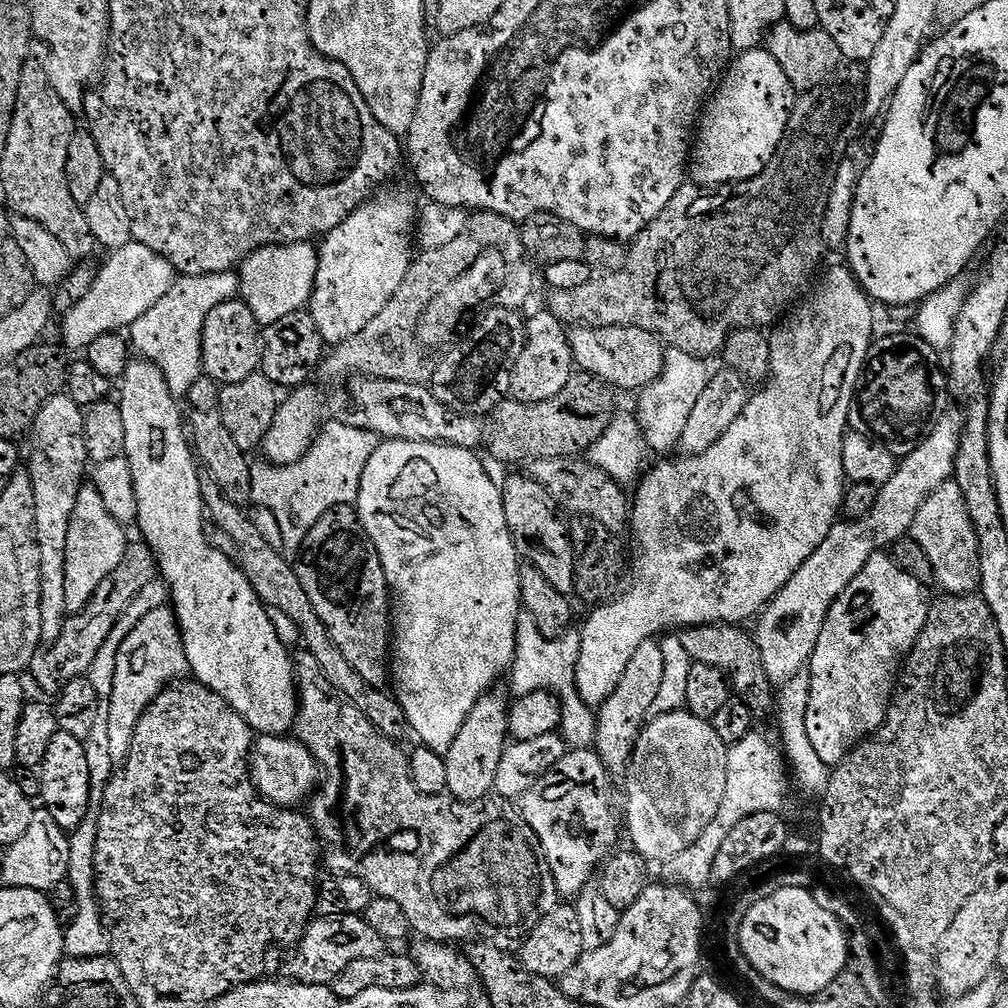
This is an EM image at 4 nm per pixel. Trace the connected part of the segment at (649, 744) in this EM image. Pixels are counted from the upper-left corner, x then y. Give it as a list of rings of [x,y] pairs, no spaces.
[[[687,710],[674,713],[662,714],[661,717],[648,720],[644,728],[640,732],[637,739],[636,749],[632,754],[632,760],[628,765],[626,773],[626,781],[628,780],[628,836],[632,839],[631,847],[634,851],[644,856],[649,862],[665,862],[674,858],[676,854],[681,854],[682,850],[687,850],[694,842],[701,837],[703,830],[714,821],[714,816],[718,812],[719,806],[722,804],[722,798],[726,794],[726,762],[728,761],[729,745],[722,742],[722,738],[718,738],[716,731],[712,729],[711,723],[697,716],[693,716]]]

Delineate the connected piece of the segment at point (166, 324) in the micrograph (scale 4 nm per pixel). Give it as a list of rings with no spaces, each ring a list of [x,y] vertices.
[[[173,287],[167,296],[161,298],[146,314],[139,316],[130,329],[130,344],[133,349],[140,348],[139,355],[150,360],[163,372],[169,382],[185,380],[191,382],[204,375],[204,360],[200,357],[201,325],[188,320],[188,308],[192,312],[207,313],[210,300],[200,296],[187,304],[188,292],[184,288]]]

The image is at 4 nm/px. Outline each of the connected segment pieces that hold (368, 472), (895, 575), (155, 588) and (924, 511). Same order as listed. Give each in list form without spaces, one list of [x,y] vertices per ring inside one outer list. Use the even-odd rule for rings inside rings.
[[[385,439],[385,440],[384,440],[384,441],[383,441],[383,442],[382,442],[382,443],[380,443],[380,445],[379,445],[379,446],[378,446],[378,450],[374,450],[374,454],[370,454],[370,462],[366,462],[366,470],[365,470],[365,471],[364,471],[364,473],[363,473],[363,474],[362,474],[362,486],[361,486],[361,487],[360,487],[360,493],[359,493],[359,494],[358,494],[358,498],[357,498],[357,499],[356,499],[356,501],[354,501],[354,508],[355,508],[355,511],[356,511],[356,512],[357,512],[357,513],[358,513],[358,515],[359,515],[359,518],[360,518],[360,525],[361,525],[361,526],[362,526],[362,527],[363,527],[363,528],[364,528],[364,535],[365,535],[365,536],[367,536],[367,537],[368,537],[368,539],[369,539],[369,540],[371,540],[371,541],[372,541],[372,544],[373,544],[373,545],[374,545],[374,547],[376,547],[376,549],[377,549],[377,550],[378,550],[378,554],[379,554],[379,555],[380,555],[380,561],[381,561],[381,562],[382,562],[382,566],[383,566],[383,567],[384,567],[384,573],[385,573],[385,574],[386,574],[386,578],[387,578],[387,579],[388,579],[388,587],[389,587],[389,589],[390,589],[390,592],[391,592],[391,595],[392,595],[392,596],[393,596],[393,597],[394,597],[394,647],[393,647],[393,648],[392,648],[392,649],[391,649],[391,652],[390,652],[390,676],[391,676],[391,679],[392,679],[392,680],[393,680],[393,681],[394,681],[394,688],[395,688],[395,684],[396,684],[396,692],[395,692],[395,691],[394,691],[394,699],[396,699],[396,701],[398,701],[398,703],[399,703],[399,704],[400,704],[400,705],[401,705],[401,706],[402,706],[402,710],[403,710],[403,711],[404,711],[404,713],[405,713],[405,714],[406,714],[406,718],[407,718],[407,719],[408,719],[408,727],[409,727],[409,729],[411,729],[411,731],[412,731],[412,732],[413,732],[413,733],[414,733],[414,736],[417,736],[417,738],[418,738],[418,739],[420,739],[420,740],[417,740],[417,741],[419,741],[419,743],[420,743],[420,744],[421,744],[421,745],[423,745],[423,747],[425,747],[425,748],[429,748],[429,749],[430,749],[430,750],[434,750],[434,751],[435,751],[435,752],[438,752],[438,753],[441,753],[441,754],[443,754],[443,753],[445,753],[445,752],[448,752],[448,751],[449,751],[449,750],[450,750],[450,746],[454,746],[454,738],[458,738],[458,730],[462,730],[462,722],[466,722],[466,718],[467,718],[467,717],[468,717],[468,715],[469,715],[469,714],[470,714],[470,710],[474,710],[474,706],[475,706],[475,705],[476,705],[476,703],[477,703],[477,702],[478,702],[478,698],[482,698],[482,697],[483,697],[483,696],[484,696],[484,695],[486,695],[486,694],[487,694],[487,692],[491,692],[491,691],[493,691],[493,688],[494,688],[494,685],[495,685],[495,684],[492,684],[492,683],[494,683],[494,682],[495,682],[495,680],[496,680],[496,679],[498,679],[498,678],[499,678],[499,676],[500,676],[500,675],[502,675],[502,674],[503,674],[503,672],[504,672],[504,675],[505,675],[505,673],[507,673],[507,672],[508,672],[508,671],[509,671],[509,669],[511,669],[511,666],[512,666],[512,659],[514,659],[514,658],[515,658],[515,657],[516,657],[516,623],[517,623],[517,622],[518,622],[518,618],[519,618],[519,617],[520,617],[520,613],[521,613],[521,611],[522,611],[522,605],[521,605],[521,602],[520,602],[520,570],[521,570],[521,567],[522,567],[522,560],[521,560],[521,557],[520,557],[520,556],[519,556],[519,555],[518,555],[518,553],[517,553],[517,551],[516,551],[516,543],[514,543],[514,542],[513,542],[513,541],[512,541],[512,531],[510,531],[510,530],[509,530],[509,528],[508,528],[508,523],[507,523],[507,522],[506,522],[506,510],[505,510],[505,509],[504,509],[504,494],[503,494],[503,491],[502,491],[502,488],[501,488],[501,485],[500,485],[500,484],[499,484],[499,483],[497,483],[497,481],[496,481],[496,484],[495,484],[495,482],[494,482],[494,481],[492,481],[492,476],[491,476],[491,474],[490,474],[490,473],[488,473],[488,472],[487,472],[487,470],[486,470],[486,469],[484,469],[484,464],[483,464],[483,462],[482,462],[482,461],[480,461],[480,460],[479,460],[479,458],[478,458],[478,457],[476,457],[476,456],[478,456],[478,455],[477,455],[477,453],[476,453],[476,452],[475,452],[475,451],[472,451],[472,450],[470,450],[470,449],[466,449],[466,448],[459,448],[459,447],[458,447],[458,446],[456,446],[456,445],[450,445],[450,444],[442,444],[442,443],[436,443],[436,442],[434,442],[434,441],[402,441],[402,440],[387,440],[387,439]]]
[[[883,552],[871,556],[866,566],[850,582],[850,586],[831,606],[808,665],[811,692],[806,714],[808,736],[820,760],[827,767],[840,764],[862,734],[880,722],[898,658],[911,649],[914,638],[917,638],[916,634],[927,617],[926,600],[930,596],[929,587],[897,565],[891,555]]]
[[[157,578],[157,580],[147,585],[142,594],[127,607],[122,618],[115,624],[114,629],[108,632],[107,641],[103,643],[97,658],[95,658],[94,662],[91,664],[91,670],[88,673],[88,677],[92,682],[92,686],[94,686],[97,698],[99,699],[99,720],[85,740],[85,748],[87,750],[87,762],[90,765],[91,800],[96,800],[96,802],[104,803],[105,786],[109,784],[116,770],[116,765],[113,762],[113,755],[110,754],[108,718],[110,714],[110,699],[113,697],[114,675],[118,653],[122,648],[123,642],[126,642],[126,638],[130,636],[131,631],[134,630],[135,626],[138,626],[142,618],[146,618],[147,614],[150,614],[153,610],[165,607],[169,598],[170,593],[167,584],[161,579]]]
[[[955,479],[944,483],[918,510],[912,523],[911,538],[925,551],[933,567],[933,578],[937,585],[944,587],[949,596],[967,596],[975,593],[980,587],[980,546],[978,534],[974,530],[974,522],[970,522],[970,514],[966,510],[966,498],[962,498],[962,490],[958,490]]]

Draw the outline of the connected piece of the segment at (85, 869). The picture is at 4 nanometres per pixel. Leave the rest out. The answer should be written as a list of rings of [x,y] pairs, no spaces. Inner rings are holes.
[[[90,814],[79,828],[70,836],[70,866],[67,883],[76,891],[76,917],[72,925],[67,925],[64,934],[64,950],[69,957],[76,960],[99,960],[112,951],[112,940],[108,936],[108,925],[102,911],[102,905],[96,891],[96,834],[98,820]]]

